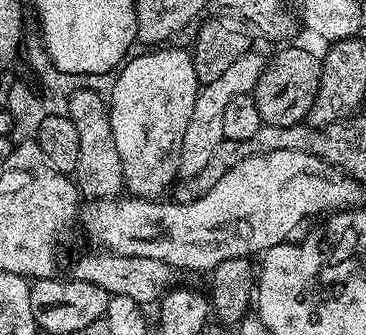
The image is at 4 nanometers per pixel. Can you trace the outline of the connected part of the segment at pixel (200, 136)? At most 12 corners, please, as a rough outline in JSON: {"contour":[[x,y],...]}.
{"contour":[[249,50],[198,89],[179,177],[200,174],[226,139],[224,110],[253,93],[267,57]]}

